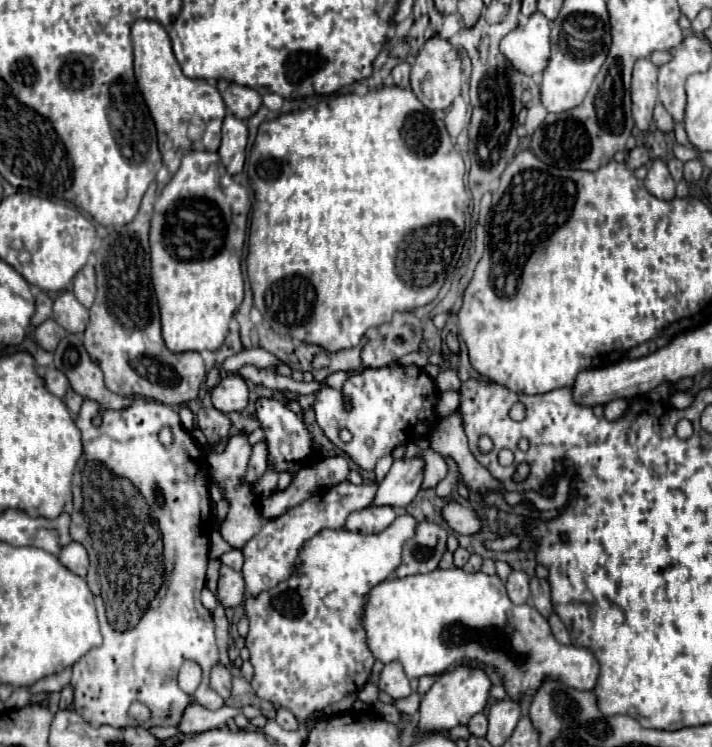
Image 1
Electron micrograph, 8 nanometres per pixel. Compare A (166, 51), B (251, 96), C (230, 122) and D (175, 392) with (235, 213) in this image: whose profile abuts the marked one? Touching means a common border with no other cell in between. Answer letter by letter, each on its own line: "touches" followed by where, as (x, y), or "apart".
A: touches (191, 151)
B: apart
C: touches (223, 166)
D: touches (154, 290)

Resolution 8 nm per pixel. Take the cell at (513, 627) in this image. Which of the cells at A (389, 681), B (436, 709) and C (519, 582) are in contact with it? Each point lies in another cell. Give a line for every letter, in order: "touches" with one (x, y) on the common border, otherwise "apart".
A: touches (402, 667)
B: touches (449, 669)
C: touches (510, 598)

